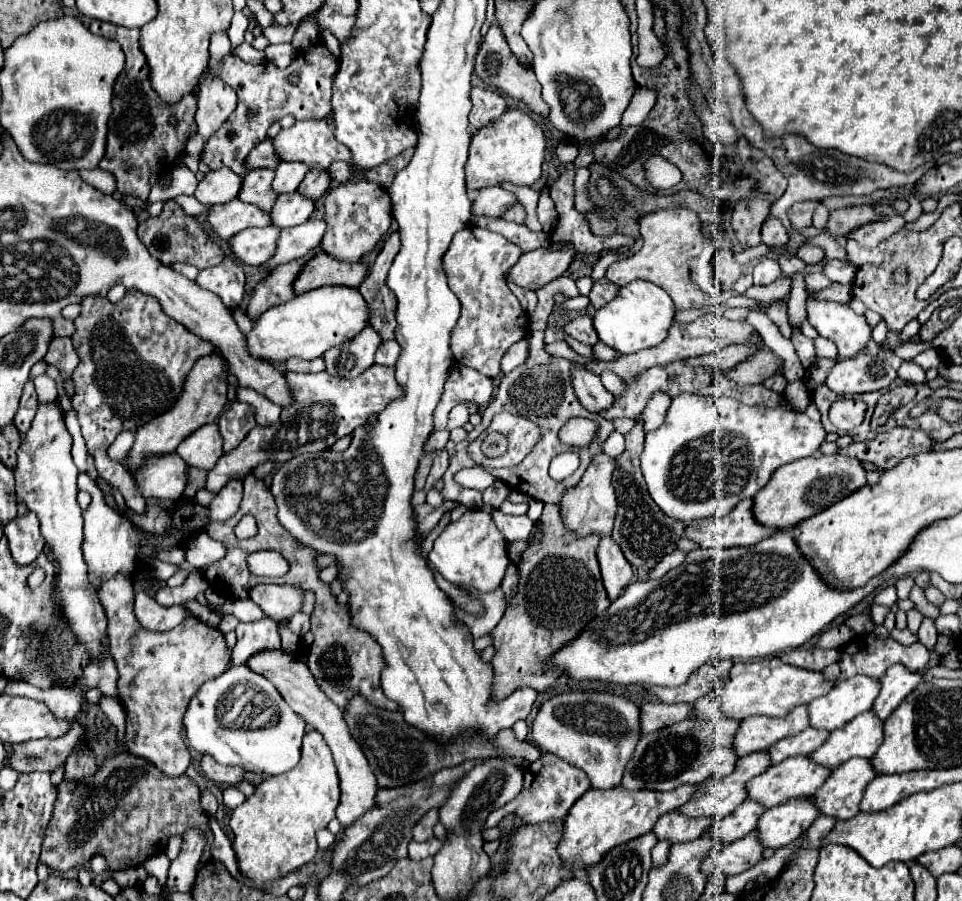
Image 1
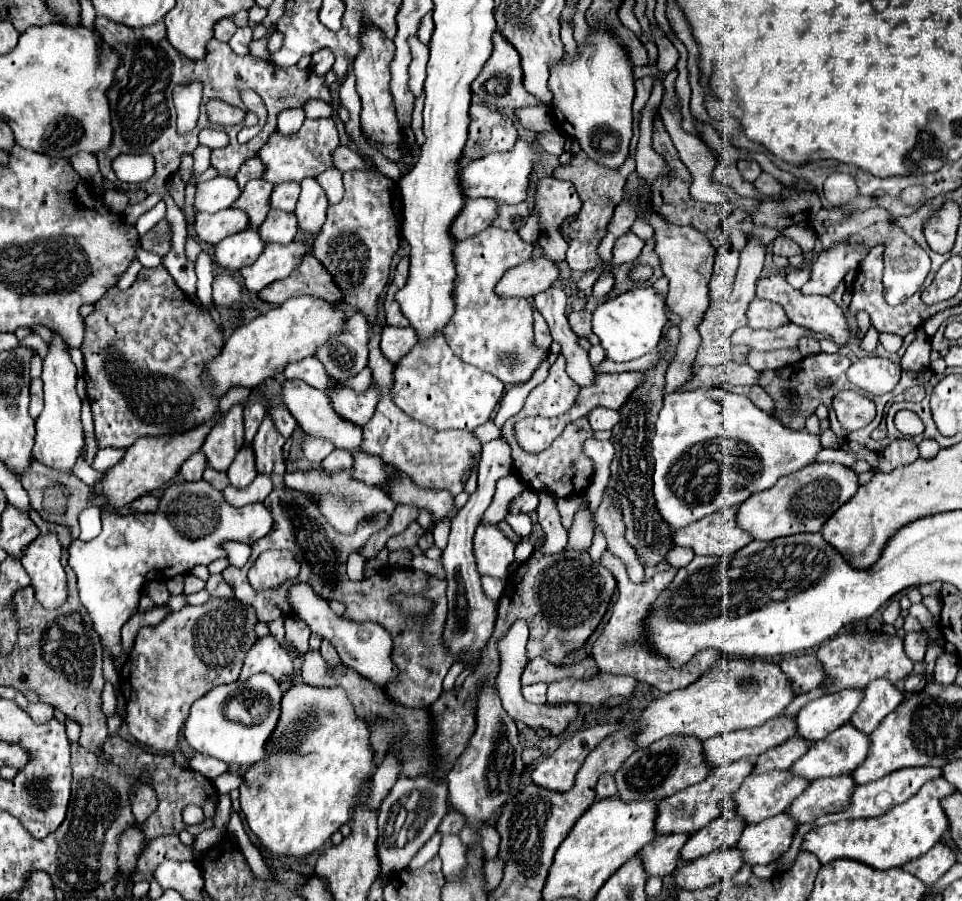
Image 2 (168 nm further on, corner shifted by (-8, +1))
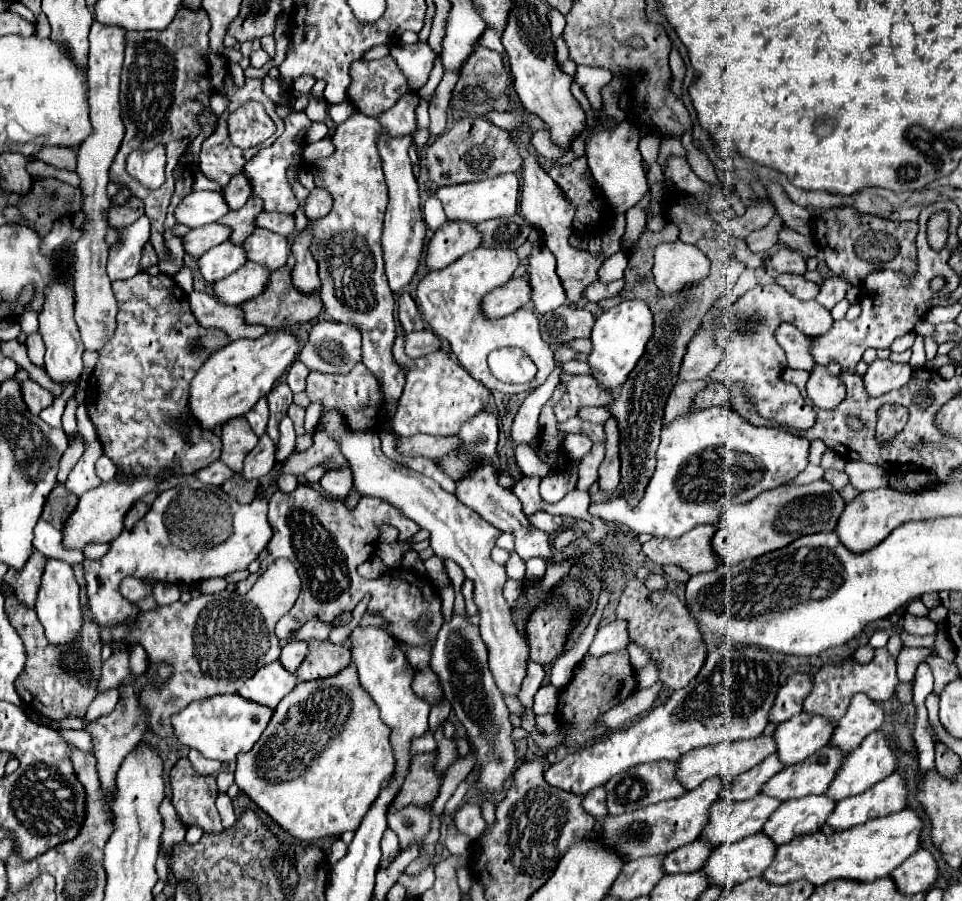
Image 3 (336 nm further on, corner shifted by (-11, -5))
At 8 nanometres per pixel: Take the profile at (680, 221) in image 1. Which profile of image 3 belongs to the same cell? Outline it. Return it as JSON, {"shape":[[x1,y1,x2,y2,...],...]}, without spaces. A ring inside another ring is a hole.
{"shape":[[661,243,655,247,653,275,655,285,663,293,673,295,709,277,709,259,699,251,699,247,689,243]]}

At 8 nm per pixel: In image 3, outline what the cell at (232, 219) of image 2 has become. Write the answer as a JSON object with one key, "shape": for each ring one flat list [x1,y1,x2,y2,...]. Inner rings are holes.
{"shape":[[209,223,201,229,191,229,183,241,185,241,185,251,191,257,201,257,205,251,209,251,215,245,221,245,231,237,231,227,221,225,221,223]]}

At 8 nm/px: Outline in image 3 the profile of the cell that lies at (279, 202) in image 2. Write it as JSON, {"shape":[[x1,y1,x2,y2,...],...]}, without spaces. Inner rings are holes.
{"shape":[[263,211,257,215,257,227,265,227,269,231,281,233,281,235,291,235,295,231,295,217,291,213,277,213,277,211]]}

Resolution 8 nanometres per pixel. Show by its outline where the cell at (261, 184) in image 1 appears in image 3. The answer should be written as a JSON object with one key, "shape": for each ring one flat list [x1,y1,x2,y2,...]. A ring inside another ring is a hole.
{"shape":[[251,195,249,201,237,209,237,211,229,211,221,223,229,225,233,229,231,233,231,241,243,245,243,241,249,237,249,233,253,233,255,229,255,217,263,211,263,201,257,195]]}

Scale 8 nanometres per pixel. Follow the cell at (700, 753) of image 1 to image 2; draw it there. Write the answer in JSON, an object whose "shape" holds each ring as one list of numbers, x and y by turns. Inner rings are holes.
{"shape":[[672,735,652,743,646,751,634,751,634,755,630,755,614,773,614,781,618,787,618,797,626,803,660,801,674,795,676,791,682,791,688,785,704,781,708,773,710,767,702,757,702,743,694,737]]}

